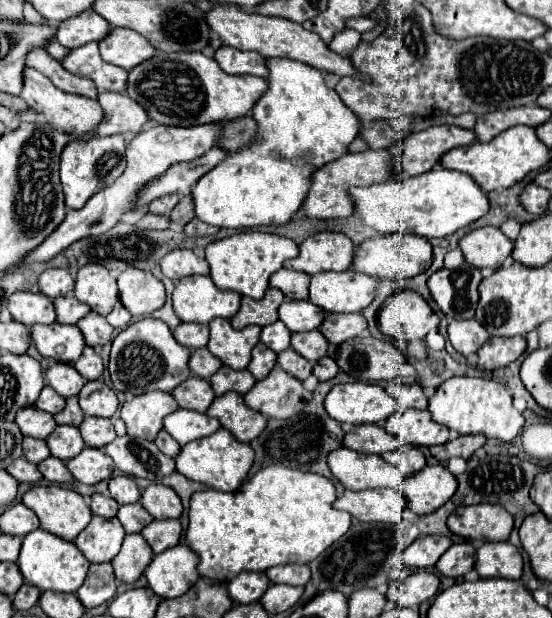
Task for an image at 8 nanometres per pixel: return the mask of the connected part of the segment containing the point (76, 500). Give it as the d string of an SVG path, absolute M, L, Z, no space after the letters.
M56 484L34 486L24 494L24 504L40 518L40 528L64 540L74 540L92 520L84 498Z

